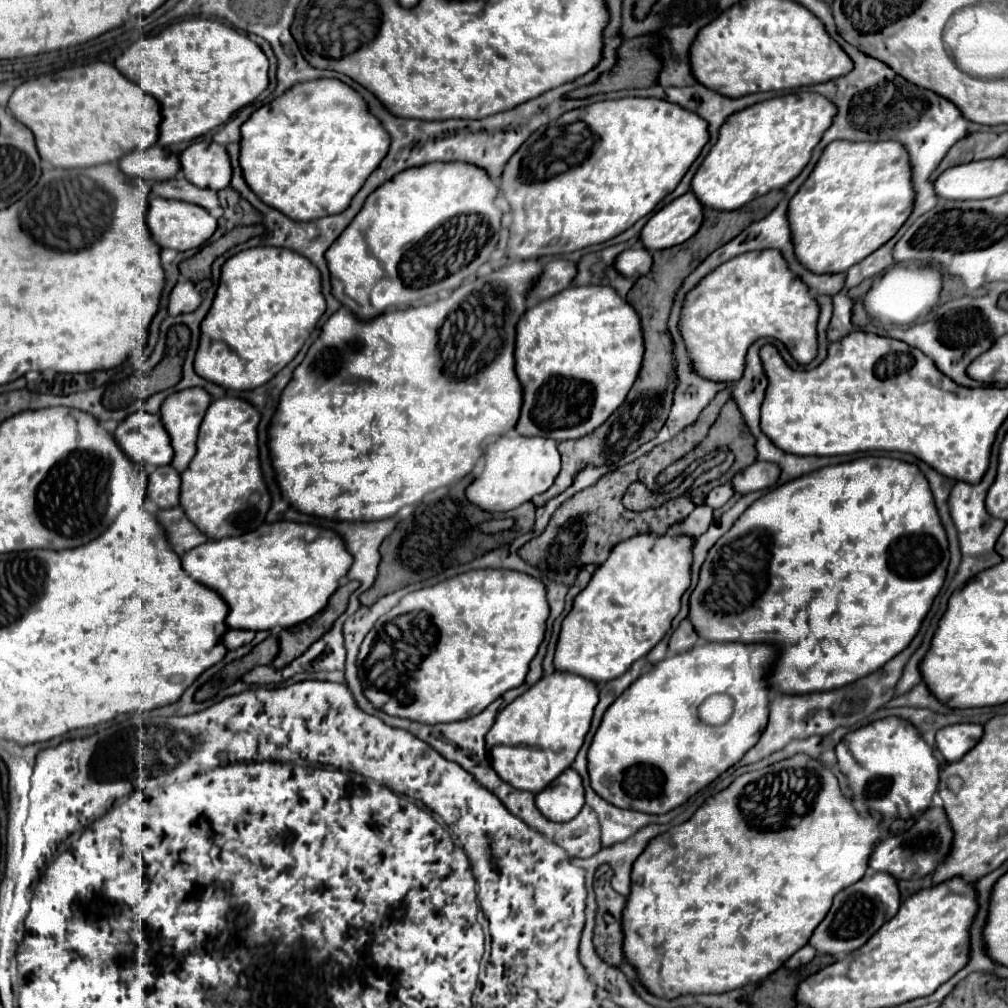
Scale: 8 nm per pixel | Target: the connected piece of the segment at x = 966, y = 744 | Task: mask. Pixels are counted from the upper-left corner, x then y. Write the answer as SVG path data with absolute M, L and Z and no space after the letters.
M957 723L937 731L937 747L943 757L953 763L959 761L969 749L973 749L983 735L983 725L979 723Z

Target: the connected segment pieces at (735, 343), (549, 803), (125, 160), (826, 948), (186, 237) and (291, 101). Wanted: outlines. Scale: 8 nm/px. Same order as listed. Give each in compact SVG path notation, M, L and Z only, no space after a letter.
M765 249L719 265L697 289L687 293L681 335L701 377L731 383L741 379L747 349L759 337L779 339L799 363L811 363L817 357L817 319L819 303L811 297L809 287L789 269L779 249Z
M569 767L557 777L557 781L553 781L553 785L547 785L535 795L535 803L551 821L571 821L585 805L583 793L581 775Z
M153 145L149 149L133 149L119 159L119 169L129 177L139 177L145 181L167 181L181 171L179 157Z
M869 871L861 881L847 887L845 891L837 893L833 899L833 907L829 909L827 917L819 923L819 927L813 931L809 945L813 945L821 953L829 953L835 957L845 957L865 945L875 931L881 929L883 923L887 923L899 909L901 895L897 887L897 879L889 873L877 873Z
M151 197L147 221L149 221L149 229L151 229L153 239L161 247L169 247L169 249L177 249L177 251L201 247L217 229L217 219L211 217L207 209L193 205L193 203L171 201L171 199L163 199L163 197Z
M313 79L297 83L281 97L259 107L241 125L241 169L251 191L269 207L295 221L313 221L341 213L349 207L353 195L365 179L377 169L389 151L391 137L375 115L369 113L365 99L339 79Z

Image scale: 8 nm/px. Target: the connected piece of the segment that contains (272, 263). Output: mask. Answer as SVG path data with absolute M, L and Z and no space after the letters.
M253 247L239 251L225 261L213 307L201 323L201 345L195 357L195 369L201 377L207 377L207 381L213 381L225 389L255 389L267 383L301 351L325 309L327 305L321 293L321 273L313 263L305 261L303 255L281 247Z

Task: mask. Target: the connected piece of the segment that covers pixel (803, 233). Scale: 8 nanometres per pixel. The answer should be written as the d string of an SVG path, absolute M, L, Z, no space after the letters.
M833 141L825 147L813 173L789 201L789 223L793 225L793 243L797 245L797 259L813 273L843 273L851 265L863 261L867 255L883 247L909 219L913 211L913 183L909 153L897 141L881 143L851 143Z

